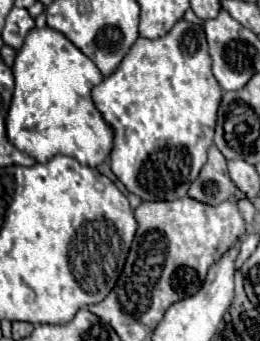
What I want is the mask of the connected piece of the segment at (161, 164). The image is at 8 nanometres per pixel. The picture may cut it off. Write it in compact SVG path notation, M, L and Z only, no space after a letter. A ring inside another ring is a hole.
M179 20L161 38L137 38L137 42L123 58L121 66L99 86L93 88L93 102L97 110L115 130L111 170L119 178L119 182L123 182L123 186L129 192L137 194L141 200L183 198L207 160L207 150L213 142L221 96L223 92L221 88L217 88L217 80L213 80L213 72L209 68L207 40L201 24Z

